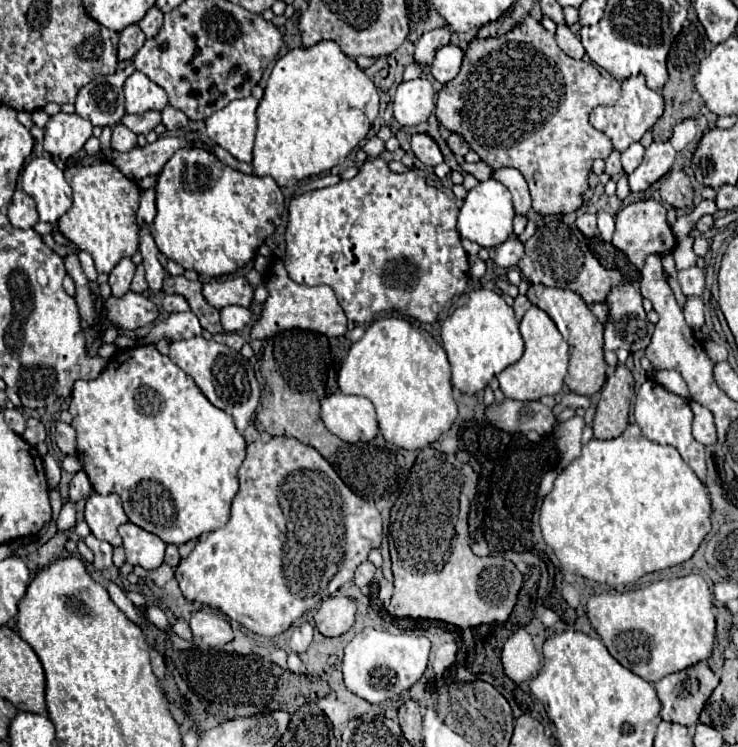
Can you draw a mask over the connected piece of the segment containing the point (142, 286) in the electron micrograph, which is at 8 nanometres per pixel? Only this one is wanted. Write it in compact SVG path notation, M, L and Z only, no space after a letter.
M143 264L137 266L137 272L135 272L135 278L131 282L131 290L133 292L139 292L143 294L147 290L147 282L145 282L145 270L143 270Z

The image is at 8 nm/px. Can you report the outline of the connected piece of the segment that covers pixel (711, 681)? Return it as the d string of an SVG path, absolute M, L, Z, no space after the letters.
M707 662L693 664L685 672L669 674L669 676L657 680L655 690L657 690L657 696L661 700L661 718L667 722L683 724L683 726L693 726L699 720L699 714L701 714L707 698L711 696L711 692L715 690L717 684L719 684L719 678L711 672Z

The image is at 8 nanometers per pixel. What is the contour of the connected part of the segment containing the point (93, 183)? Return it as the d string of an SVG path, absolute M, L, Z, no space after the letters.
M107 160L87 166L69 164L65 168L65 180L73 188L73 206L59 218L59 232L79 250L85 250L93 256L97 272L109 274L121 258L131 258L139 248L139 228L135 224L135 214L139 210L141 190Z

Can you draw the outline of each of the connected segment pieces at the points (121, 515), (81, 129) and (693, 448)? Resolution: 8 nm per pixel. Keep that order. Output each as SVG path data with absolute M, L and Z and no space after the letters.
M93 492L85 504L85 522L91 528L91 534L99 540L109 542L111 546L121 546L121 536L117 528L127 522L127 516L117 494L97 494Z
M59 112L51 116L45 126L45 150L61 162L67 162L91 138L91 130L91 122L79 114Z
M645 382L639 392L637 392L637 400L635 400L635 422L641 426L643 436L649 440L655 440L659 444L669 444L673 448L677 448L677 452L681 454L681 458L695 470L695 474L705 480L705 446L701 442L697 442L691 436L691 420L693 420L693 412L687 404L685 398L675 396L671 392L667 392L663 386L659 386L657 382Z

